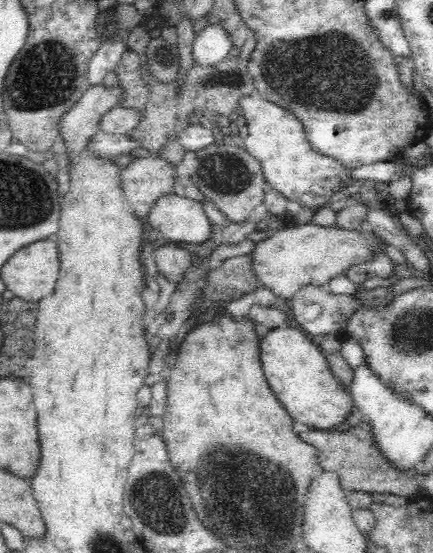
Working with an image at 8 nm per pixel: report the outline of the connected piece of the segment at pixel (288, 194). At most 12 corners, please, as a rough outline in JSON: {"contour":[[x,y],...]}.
{"contour":[[249,94],[244,150],[265,183],[302,208],[351,181],[313,151],[303,124]]}

